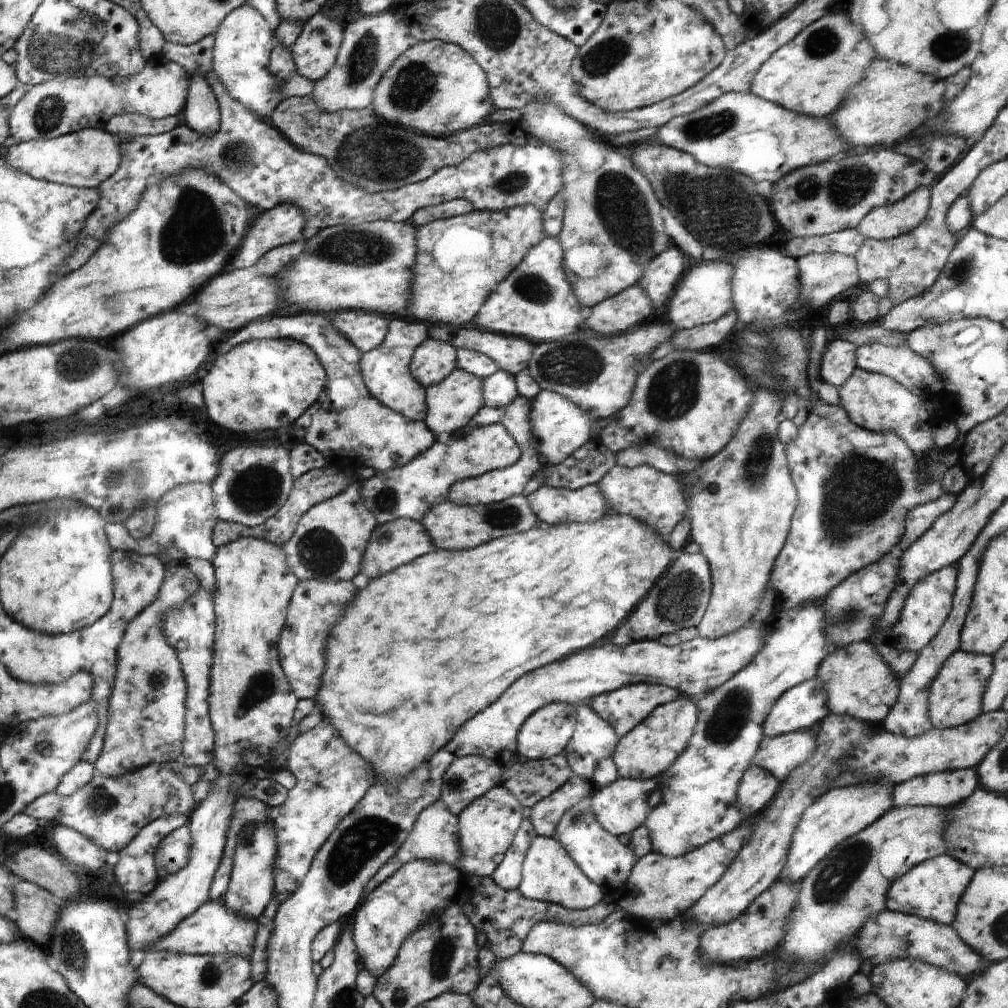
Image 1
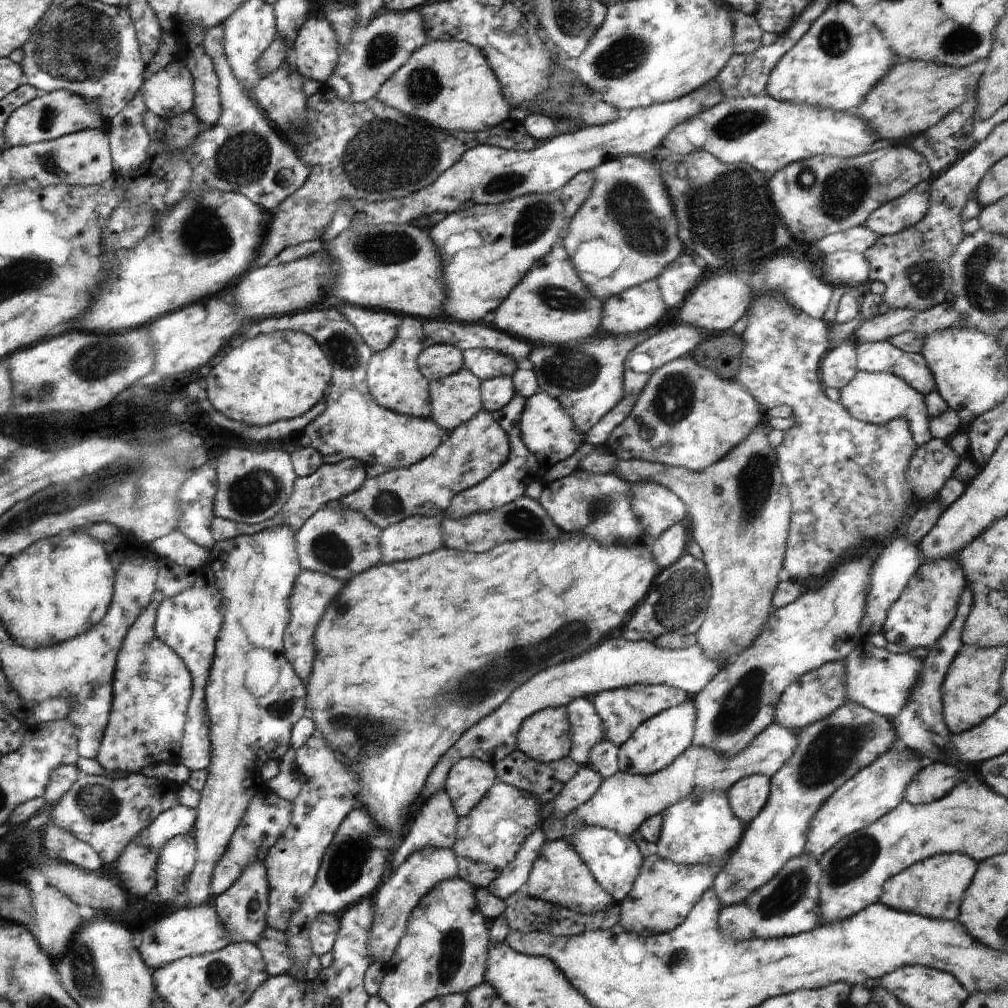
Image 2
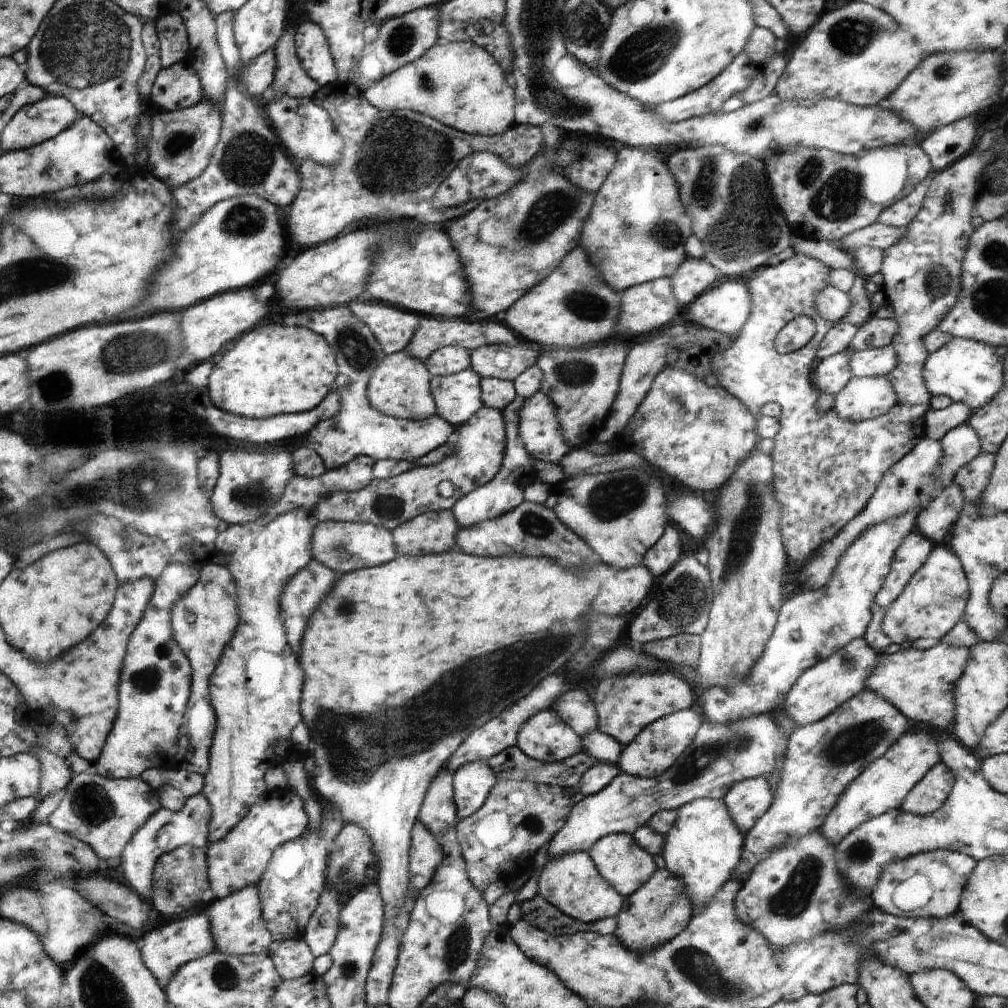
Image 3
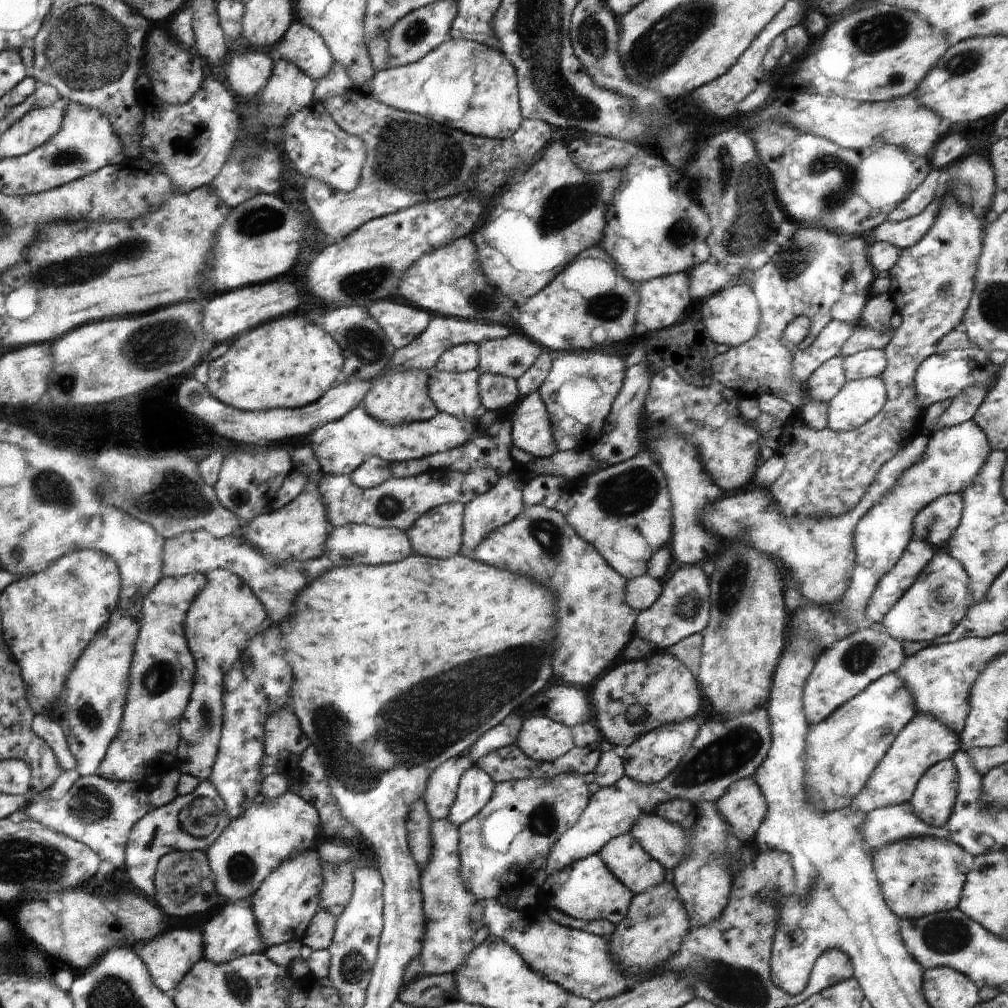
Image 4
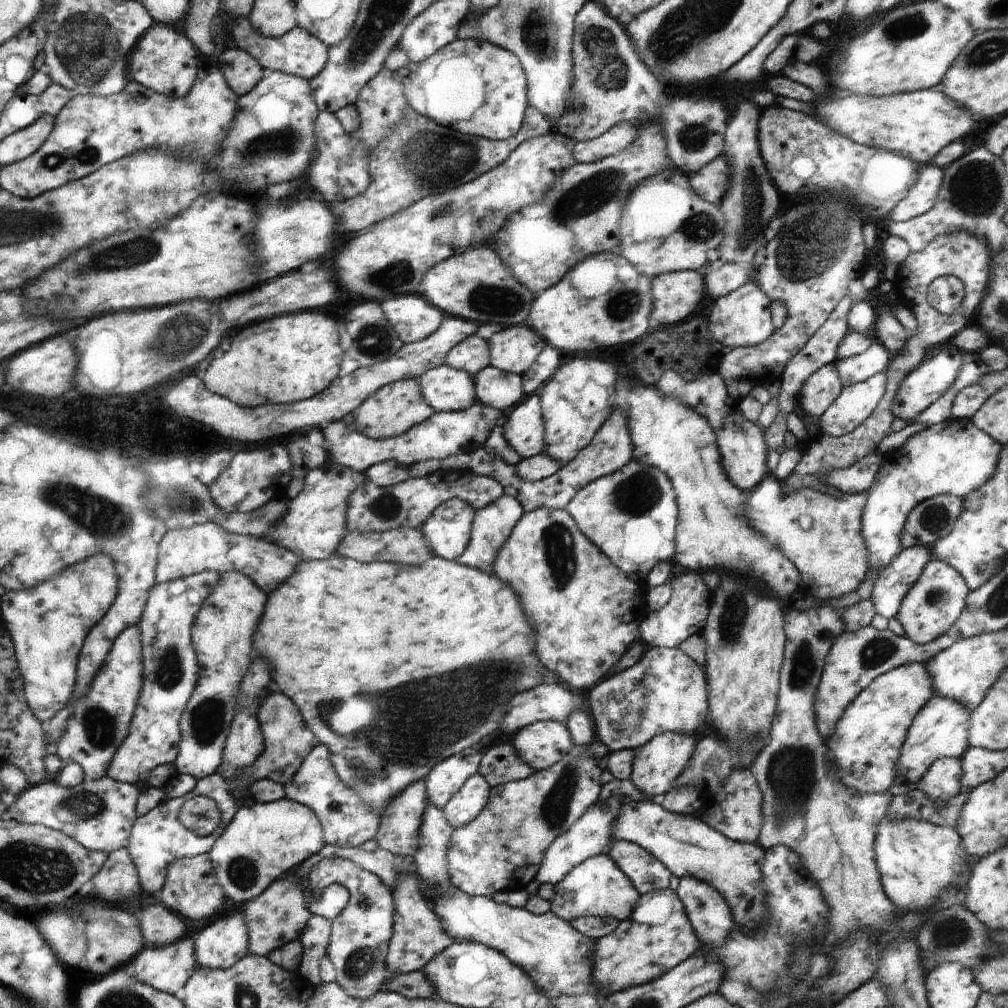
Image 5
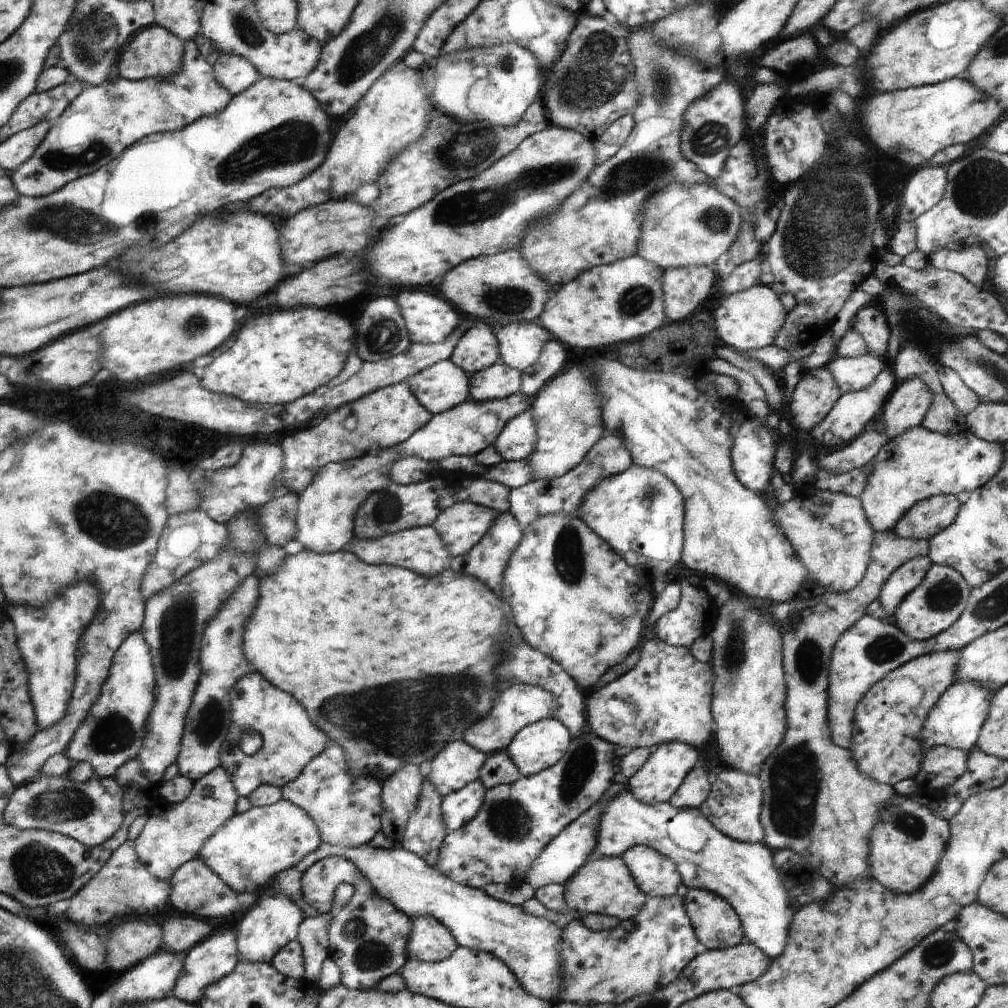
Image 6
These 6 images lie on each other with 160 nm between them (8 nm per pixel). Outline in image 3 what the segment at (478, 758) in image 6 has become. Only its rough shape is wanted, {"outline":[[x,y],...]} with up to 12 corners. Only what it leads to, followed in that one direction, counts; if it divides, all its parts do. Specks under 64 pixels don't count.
{"outline":[[444,768],[429,786],[420,824],[435,835],[456,828],[455,771]]}

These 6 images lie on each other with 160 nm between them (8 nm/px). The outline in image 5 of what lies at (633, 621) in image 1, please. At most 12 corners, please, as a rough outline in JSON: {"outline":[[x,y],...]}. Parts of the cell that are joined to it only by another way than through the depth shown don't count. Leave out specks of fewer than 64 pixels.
{"outline":[[701,572],[670,582],[672,596],[639,623],[648,647],[701,635],[711,591]]}

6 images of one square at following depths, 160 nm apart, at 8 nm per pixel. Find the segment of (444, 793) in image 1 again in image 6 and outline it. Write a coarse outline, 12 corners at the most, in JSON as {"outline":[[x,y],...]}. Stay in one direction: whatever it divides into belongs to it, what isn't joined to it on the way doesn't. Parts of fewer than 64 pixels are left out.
{"outline":[[476,780],[444,798],[449,831],[478,814],[487,789]]}

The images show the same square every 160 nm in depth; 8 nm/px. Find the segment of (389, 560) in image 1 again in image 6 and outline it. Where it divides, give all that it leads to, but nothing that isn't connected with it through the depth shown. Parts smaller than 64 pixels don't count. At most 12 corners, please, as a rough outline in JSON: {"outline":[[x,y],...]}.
{"outline":[[460,501],[432,525],[455,557],[468,554],[497,516]]}

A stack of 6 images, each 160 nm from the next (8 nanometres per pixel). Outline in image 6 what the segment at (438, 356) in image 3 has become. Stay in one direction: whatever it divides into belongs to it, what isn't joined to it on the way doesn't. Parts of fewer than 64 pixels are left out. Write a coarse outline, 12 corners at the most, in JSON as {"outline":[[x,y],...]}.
{"outline":[[467,323],[449,359],[471,376],[498,362],[492,324]]}

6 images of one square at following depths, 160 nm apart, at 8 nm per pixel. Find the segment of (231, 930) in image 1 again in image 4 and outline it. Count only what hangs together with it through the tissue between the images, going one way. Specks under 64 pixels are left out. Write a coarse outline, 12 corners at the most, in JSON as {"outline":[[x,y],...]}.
{"outline":[[160,932],[138,948],[153,982],[172,995],[205,955],[204,933]]}

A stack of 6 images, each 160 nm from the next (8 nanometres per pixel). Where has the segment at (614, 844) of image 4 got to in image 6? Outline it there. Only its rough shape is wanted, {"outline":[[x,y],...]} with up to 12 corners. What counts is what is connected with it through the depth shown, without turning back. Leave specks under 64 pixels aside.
{"outline":[[632,846],[621,857],[649,897],[676,895],[683,883],[674,862]]}

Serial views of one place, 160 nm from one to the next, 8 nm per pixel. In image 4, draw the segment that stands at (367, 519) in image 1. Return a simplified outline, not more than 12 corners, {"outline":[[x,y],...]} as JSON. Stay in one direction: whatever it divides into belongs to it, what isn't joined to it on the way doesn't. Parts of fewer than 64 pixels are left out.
{"outline":[[355,523],[333,528],[333,568],[391,564],[413,553],[404,531]]}

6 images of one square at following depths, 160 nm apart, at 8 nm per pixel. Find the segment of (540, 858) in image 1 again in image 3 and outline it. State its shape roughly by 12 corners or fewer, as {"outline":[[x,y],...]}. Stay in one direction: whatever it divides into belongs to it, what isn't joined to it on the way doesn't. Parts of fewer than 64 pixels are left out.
{"outline":[[587,852],[549,858],[538,894],[589,923],[616,917],[625,897]]}

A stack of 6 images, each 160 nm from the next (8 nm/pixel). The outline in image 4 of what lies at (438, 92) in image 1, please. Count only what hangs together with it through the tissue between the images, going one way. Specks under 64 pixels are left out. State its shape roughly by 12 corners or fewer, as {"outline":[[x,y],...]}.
{"outline":[[448,38],[421,61],[376,72],[367,94],[437,122],[424,84],[468,110],[461,132],[520,128],[516,70],[498,48]]}

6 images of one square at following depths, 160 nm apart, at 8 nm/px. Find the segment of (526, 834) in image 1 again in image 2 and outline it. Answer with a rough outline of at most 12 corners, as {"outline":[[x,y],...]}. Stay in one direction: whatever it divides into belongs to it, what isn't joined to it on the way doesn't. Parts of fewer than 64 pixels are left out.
{"outline":[[538,826],[487,886],[504,901],[520,891],[547,841]]}

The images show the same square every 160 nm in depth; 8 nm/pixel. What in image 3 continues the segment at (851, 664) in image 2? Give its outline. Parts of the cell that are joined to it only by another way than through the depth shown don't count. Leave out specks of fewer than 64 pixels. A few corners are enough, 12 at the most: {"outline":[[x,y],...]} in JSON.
{"outline":[[966,647],[882,652],[867,688],[954,736]]}

